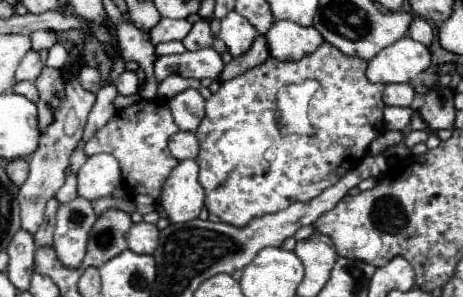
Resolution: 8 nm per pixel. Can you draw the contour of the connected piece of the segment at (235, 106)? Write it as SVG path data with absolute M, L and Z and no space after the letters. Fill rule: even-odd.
M321 44L313 54L297 60L297 62L279 62L277 58L269 58L267 62L263 62L261 66L255 66L251 70L247 70L245 74L237 76L237 78L231 78L231 80L225 80L221 82L221 88L219 92L211 94L211 98L205 102L205 118L203 122L199 124L195 136L201 144L201 150L199 150L199 158L197 158L197 164L201 168L199 172L199 182L201 186L205 188L205 206L211 214L219 216L223 222L227 224L233 224L233 226L245 226L245 222L249 222L251 218L255 216L261 216L261 214L271 214L271 212L277 212L277 210L285 210L287 206L295 204L295 202L307 202L311 198L315 198L317 194L321 194L325 188L337 184L349 170L353 170L353 166L357 166L357 162L367 154L367 148L369 144L377 138L379 134L379 128L377 124L383 126L383 100L381 100L381 92L383 92L383 84L373 84L367 80L365 76L365 70L367 70L367 62L357 58L357 56L345 56L339 48L331 46L331 44ZM309 80L317 80L319 82L319 88L317 90L297 90L299 86L303 86L305 82Z

